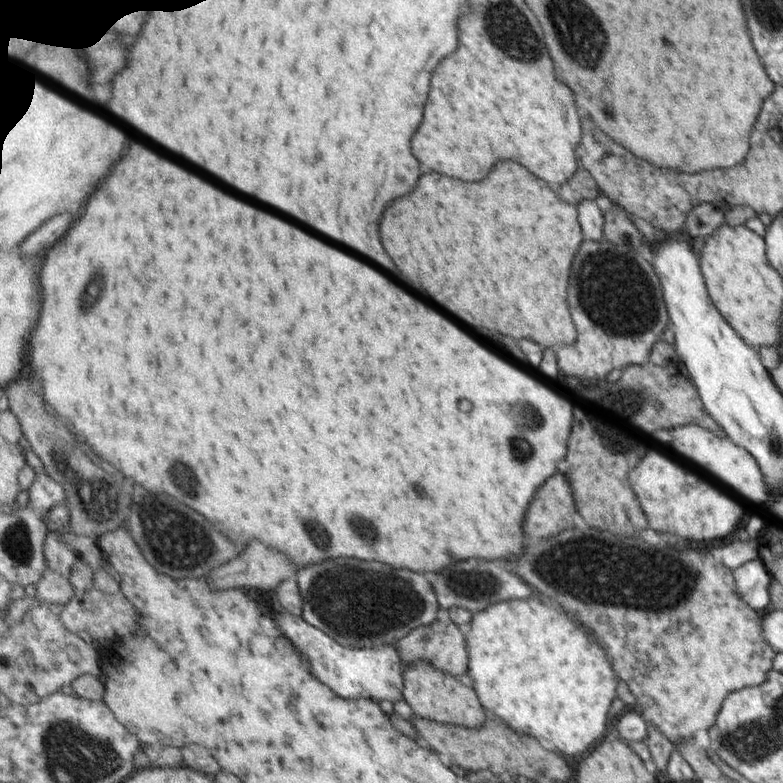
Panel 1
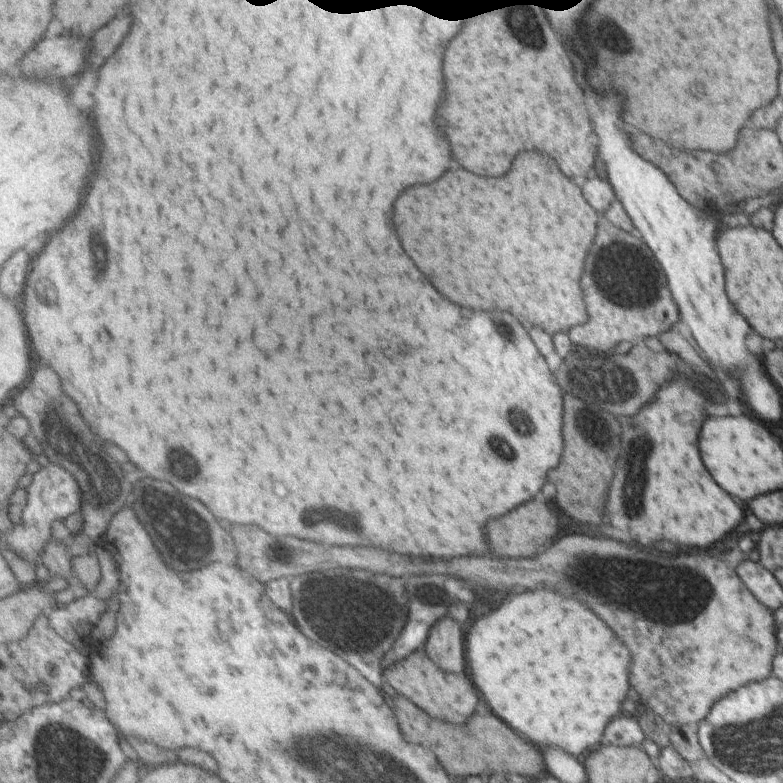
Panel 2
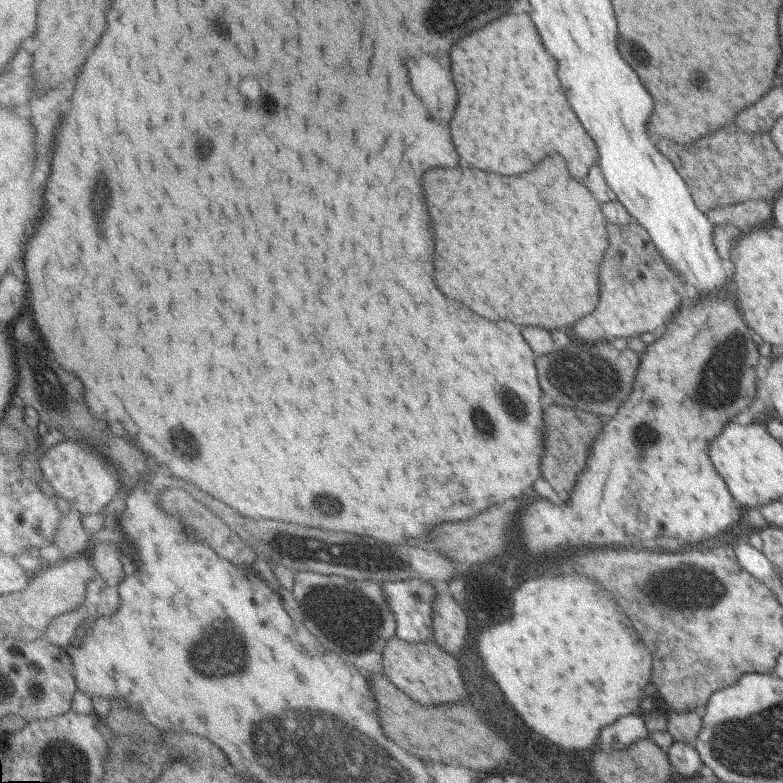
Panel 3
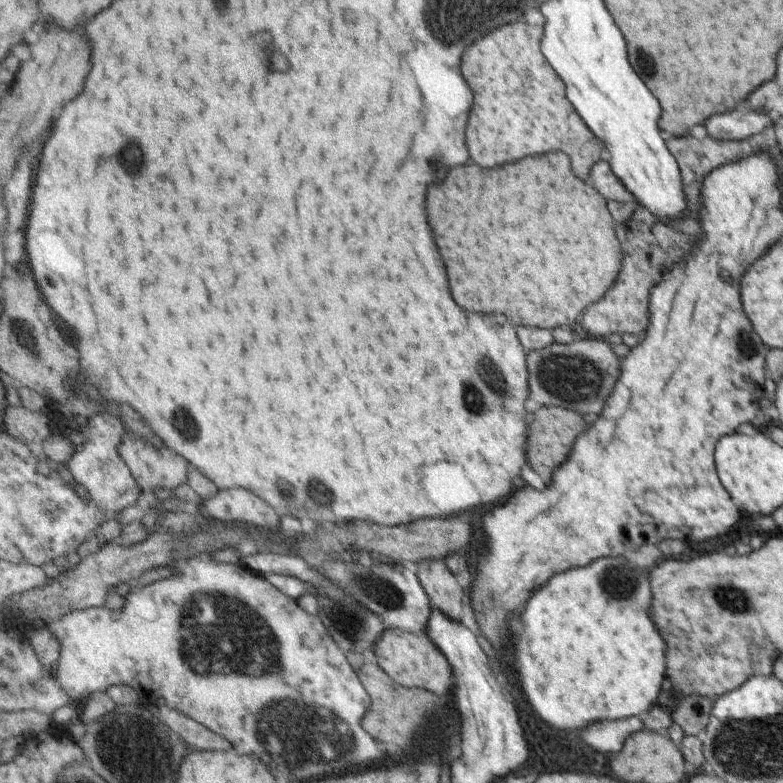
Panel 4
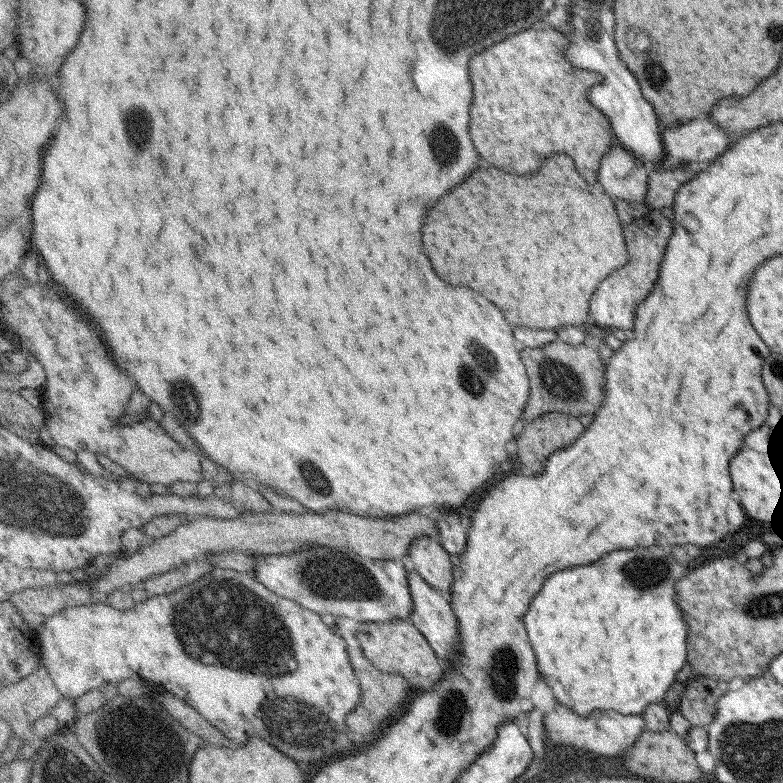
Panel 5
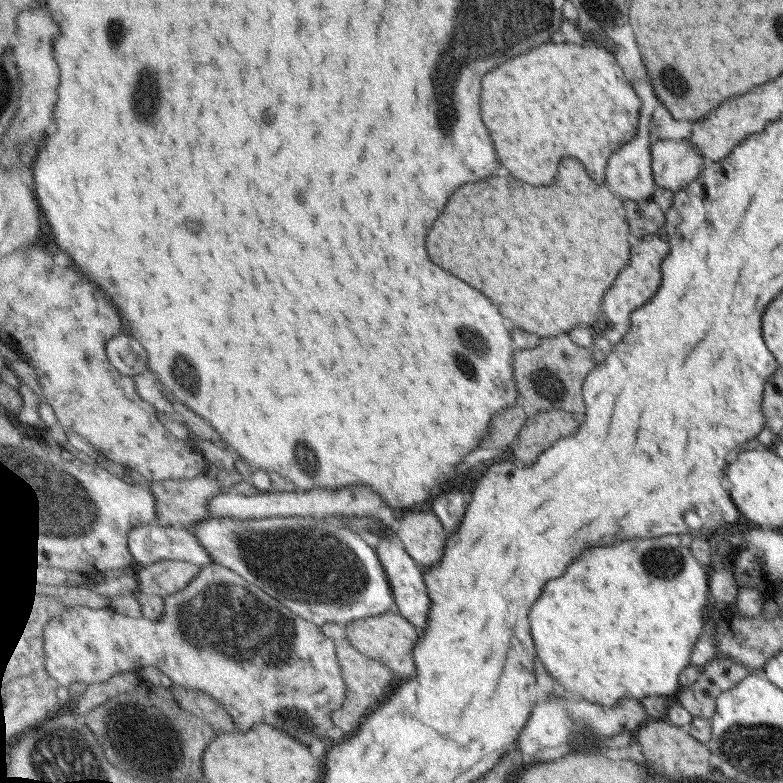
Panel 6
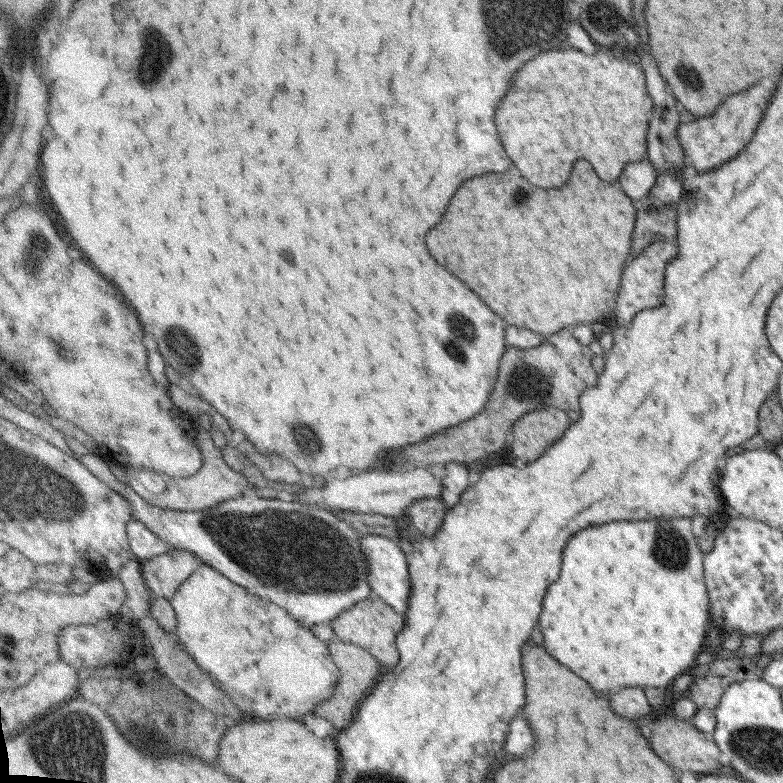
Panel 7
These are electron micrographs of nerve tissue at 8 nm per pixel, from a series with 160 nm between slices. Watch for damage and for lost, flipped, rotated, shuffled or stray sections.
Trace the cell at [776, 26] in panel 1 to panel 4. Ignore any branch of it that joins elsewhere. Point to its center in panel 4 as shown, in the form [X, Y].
[735, 126]

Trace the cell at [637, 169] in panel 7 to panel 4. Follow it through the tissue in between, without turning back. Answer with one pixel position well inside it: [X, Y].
[607, 183]

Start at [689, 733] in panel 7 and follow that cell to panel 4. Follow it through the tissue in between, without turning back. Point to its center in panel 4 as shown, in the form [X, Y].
[651, 759]

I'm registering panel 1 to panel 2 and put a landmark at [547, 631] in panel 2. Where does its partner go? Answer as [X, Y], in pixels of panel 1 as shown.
[551, 624]

